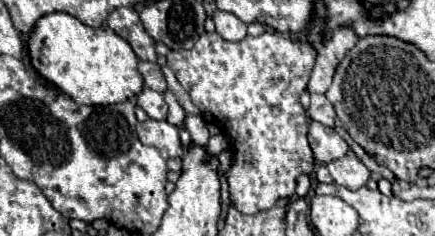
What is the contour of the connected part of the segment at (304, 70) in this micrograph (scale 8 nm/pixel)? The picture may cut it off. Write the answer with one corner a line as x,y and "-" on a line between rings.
271,30
261,36
245,36
239,42
227,42
217,32
205,32
191,50
167,54
167,66
189,92
193,104
201,110
201,116
219,126
219,130
231,138
234,158
231,170
227,172
227,182
231,200
243,214
259,214
273,208
277,200
291,198
295,194
297,178
313,172
315,160
307,142
307,114
299,104
299,98
307,90
315,58
317,48
313,44
289,40
283,34
273,34

